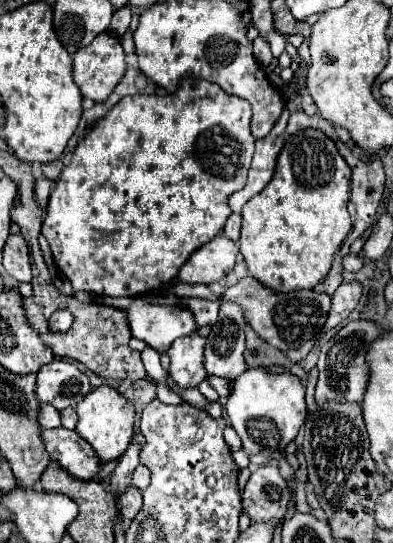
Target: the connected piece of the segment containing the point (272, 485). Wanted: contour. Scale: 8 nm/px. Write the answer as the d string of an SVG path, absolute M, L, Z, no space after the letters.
M259 467L247 481L243 509L253 523L265 523L283 517L289 503L289 491L277 467Z

